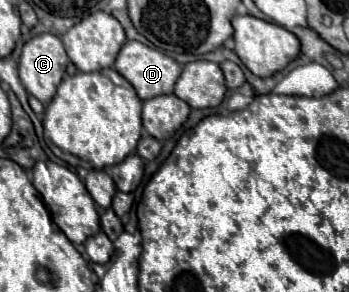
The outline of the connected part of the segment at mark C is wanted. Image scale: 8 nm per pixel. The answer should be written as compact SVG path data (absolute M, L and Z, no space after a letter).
M41 33L23 45L19 79L29 95L37 97L43 105L49 105L65 75L67 63L69 57L61 39L51 33Z

